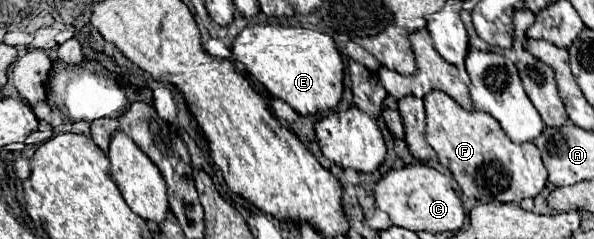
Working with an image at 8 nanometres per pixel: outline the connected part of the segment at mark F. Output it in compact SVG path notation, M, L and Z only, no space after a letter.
M440 90L424 96L424 108L426 140L436 150L440 164L454 174L466 196L480 200L480 194L486 192L498 202L520 202L540 194L546 184L546 168L532 142L514 144L496 118L480 110L468 112Z

